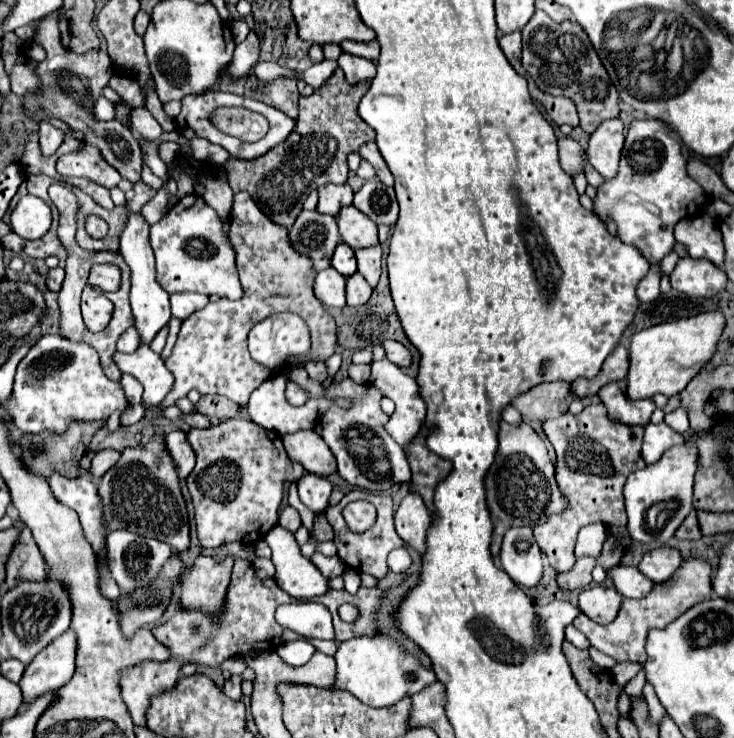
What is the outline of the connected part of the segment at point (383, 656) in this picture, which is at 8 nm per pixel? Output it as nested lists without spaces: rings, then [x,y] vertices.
[[[361,636],[341,642],[335,660],[337,660],[335,688],[349,690],[355,698],[373,708],[393,706],[401,698],[413,696],[437,680],[431,670],[421,668],[415,656],[403,652],[403,648],[397,642],[389,640],[387,636]]]

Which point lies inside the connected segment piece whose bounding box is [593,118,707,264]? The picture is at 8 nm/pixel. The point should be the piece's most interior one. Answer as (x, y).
(652, 191)

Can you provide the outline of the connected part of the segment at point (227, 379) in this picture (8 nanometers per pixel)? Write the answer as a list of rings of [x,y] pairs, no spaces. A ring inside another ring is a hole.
[[[247,192],[235,194],[229,224],[229,240],[237,254],[237,270],[243,296],[239,300],[219,298],[217,302],[209,302],[205,308],[183,320],[171,356],[165,360],[167,370],[175,376],[173,388],[155,410],[145,410],[147,420],[163,418],[165,408],[177,404],[177,400],[187,396],[187,392],[193,388],[201,394],[227,396],[239,406],[245,406],[251,392],[271,376],[267,368],[261,368],[257,362],[251,360],[247,352],[247,332],[255,322],[263,320],[273,312],[293,312],[307,322],[313,344],[309,356],[311,360],[323,362],[335,352],[335,322],[321,306],[321,302],[313,296],[313,262],[291,248],[287,228],[273,224],[257,208]]]

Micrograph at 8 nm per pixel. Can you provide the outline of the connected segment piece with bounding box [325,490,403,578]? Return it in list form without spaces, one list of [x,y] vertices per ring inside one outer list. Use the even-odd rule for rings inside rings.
[[[353,490],[353,492],[345,494],[343,500],[337,506],[327,508],[325,512],[327,512],[325,518],[329,520],[329,524],[333,526],[333,532],[335,532],[333,542],[335,542],[337,550],[339,550],[339,558],[345,560],[347,566],[353,566],[357,572],[367,572],[367,574],[371,574],[375,578],[383,578],[387,574],[387,554],[393,548],[403,546],[403,540],[397,536],[395,524],[393,524],[393,502],[391,502],[391,496],[385,496],[385,494],[367,494],[367,492],[361,492],[361,490]],[[353,500],[367,500],[367,502],[371,502],[377,508],[377,520],[375,520],[375,524],[367,532],[363,532],[363,534],[353,534],[347,528],[343,516],[341,516],[341,510],[349,502],[353,502]]]

